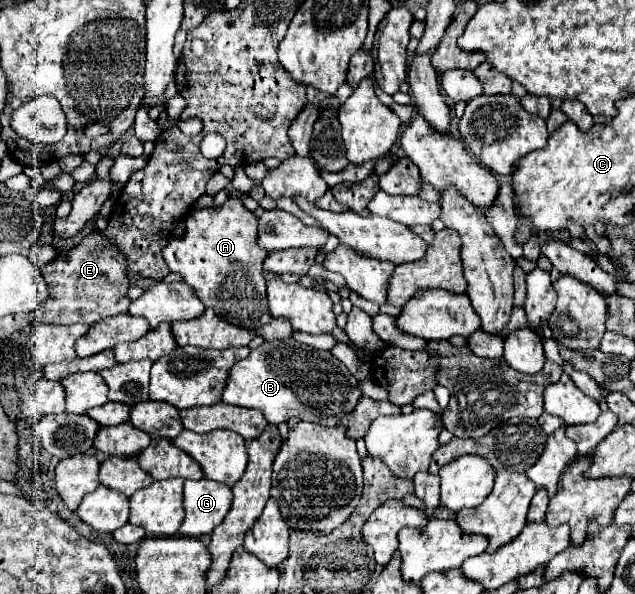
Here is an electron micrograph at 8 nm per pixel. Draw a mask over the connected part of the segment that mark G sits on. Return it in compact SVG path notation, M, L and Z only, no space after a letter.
M203 477L199 481L185 481L183 499L185 519L179 533L187 537L209 535L231 507L231 489Z

